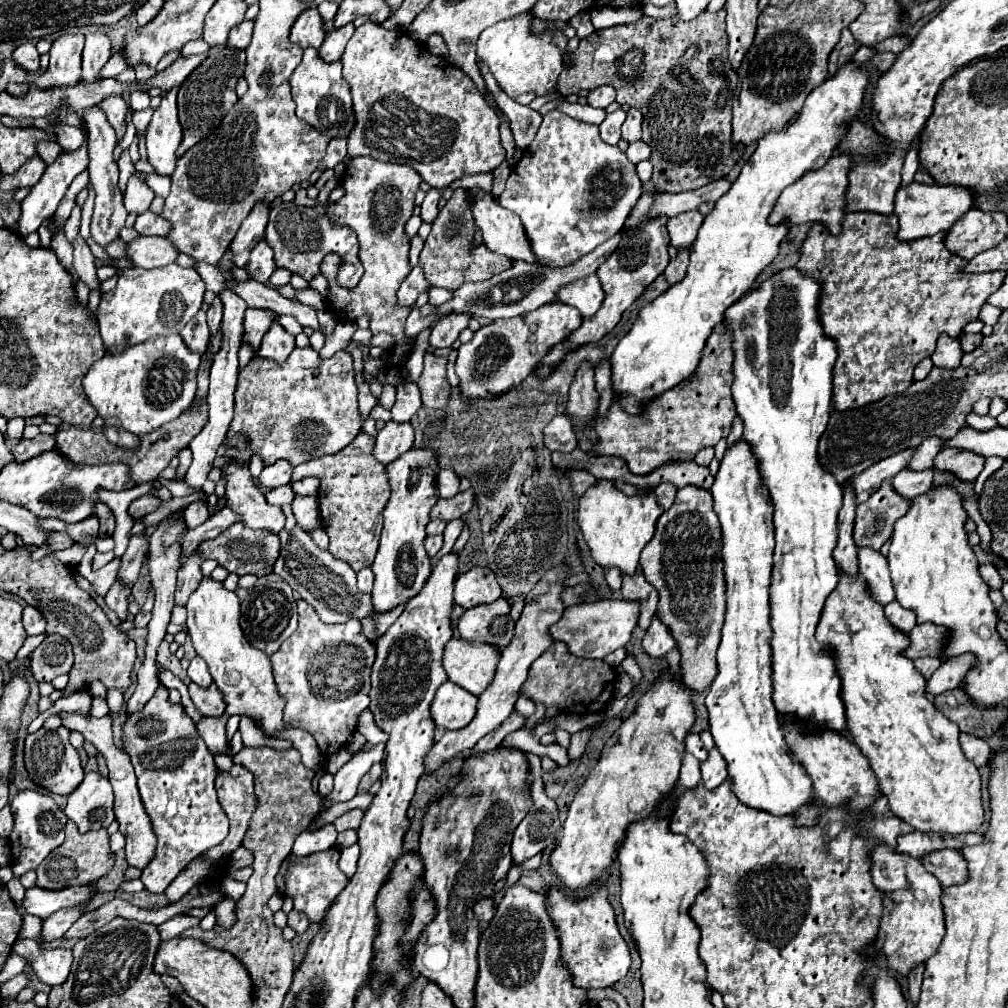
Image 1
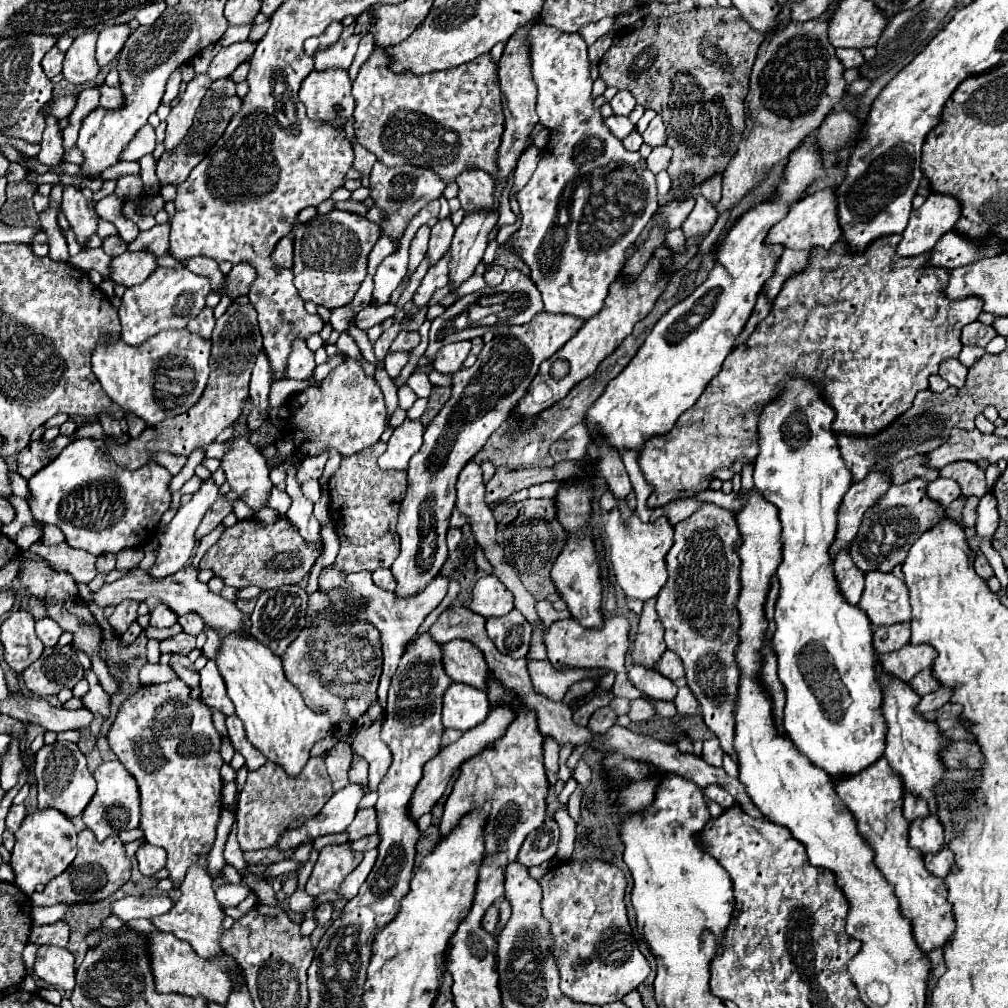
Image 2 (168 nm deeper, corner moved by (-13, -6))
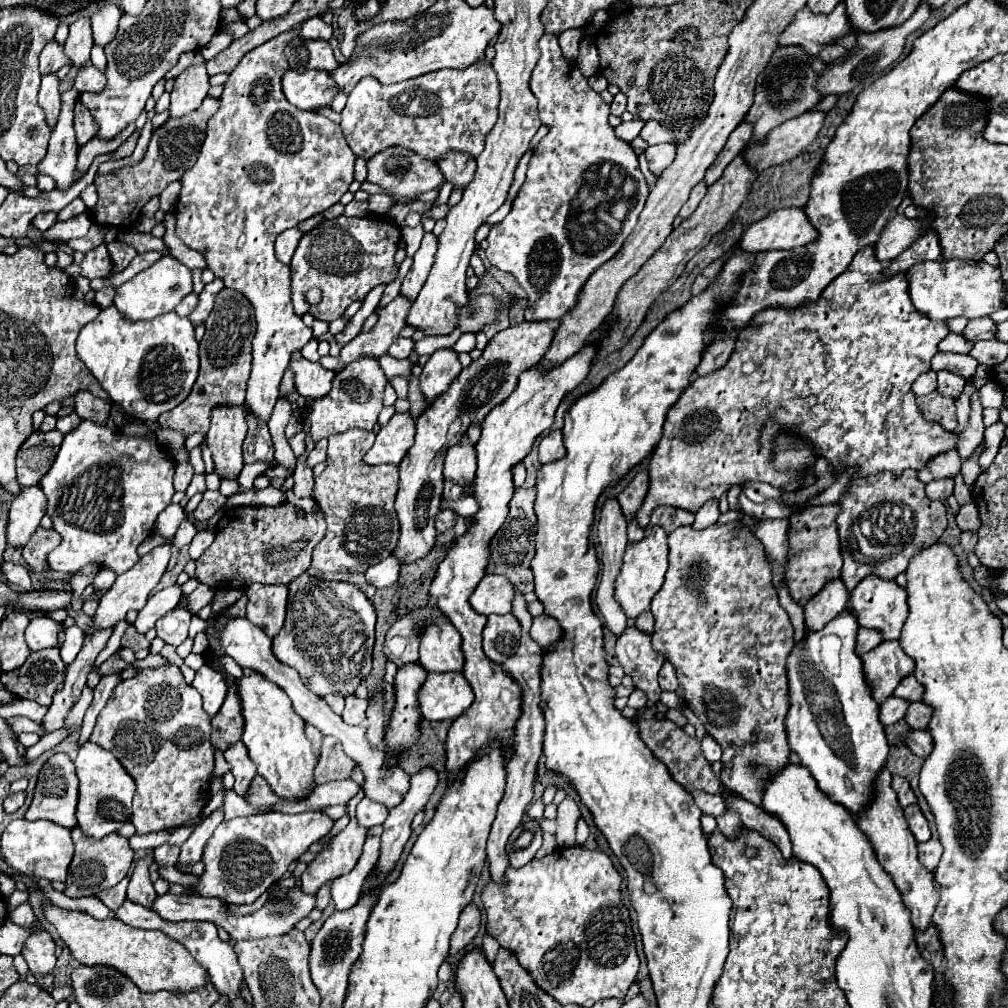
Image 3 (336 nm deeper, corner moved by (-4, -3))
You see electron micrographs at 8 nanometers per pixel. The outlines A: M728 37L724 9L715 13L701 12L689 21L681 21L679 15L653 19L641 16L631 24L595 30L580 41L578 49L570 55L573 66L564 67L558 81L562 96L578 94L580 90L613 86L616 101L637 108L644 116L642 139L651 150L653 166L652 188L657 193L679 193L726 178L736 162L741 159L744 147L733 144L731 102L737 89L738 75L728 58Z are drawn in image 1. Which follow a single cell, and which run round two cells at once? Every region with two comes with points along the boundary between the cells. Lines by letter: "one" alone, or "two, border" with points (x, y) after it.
A: one

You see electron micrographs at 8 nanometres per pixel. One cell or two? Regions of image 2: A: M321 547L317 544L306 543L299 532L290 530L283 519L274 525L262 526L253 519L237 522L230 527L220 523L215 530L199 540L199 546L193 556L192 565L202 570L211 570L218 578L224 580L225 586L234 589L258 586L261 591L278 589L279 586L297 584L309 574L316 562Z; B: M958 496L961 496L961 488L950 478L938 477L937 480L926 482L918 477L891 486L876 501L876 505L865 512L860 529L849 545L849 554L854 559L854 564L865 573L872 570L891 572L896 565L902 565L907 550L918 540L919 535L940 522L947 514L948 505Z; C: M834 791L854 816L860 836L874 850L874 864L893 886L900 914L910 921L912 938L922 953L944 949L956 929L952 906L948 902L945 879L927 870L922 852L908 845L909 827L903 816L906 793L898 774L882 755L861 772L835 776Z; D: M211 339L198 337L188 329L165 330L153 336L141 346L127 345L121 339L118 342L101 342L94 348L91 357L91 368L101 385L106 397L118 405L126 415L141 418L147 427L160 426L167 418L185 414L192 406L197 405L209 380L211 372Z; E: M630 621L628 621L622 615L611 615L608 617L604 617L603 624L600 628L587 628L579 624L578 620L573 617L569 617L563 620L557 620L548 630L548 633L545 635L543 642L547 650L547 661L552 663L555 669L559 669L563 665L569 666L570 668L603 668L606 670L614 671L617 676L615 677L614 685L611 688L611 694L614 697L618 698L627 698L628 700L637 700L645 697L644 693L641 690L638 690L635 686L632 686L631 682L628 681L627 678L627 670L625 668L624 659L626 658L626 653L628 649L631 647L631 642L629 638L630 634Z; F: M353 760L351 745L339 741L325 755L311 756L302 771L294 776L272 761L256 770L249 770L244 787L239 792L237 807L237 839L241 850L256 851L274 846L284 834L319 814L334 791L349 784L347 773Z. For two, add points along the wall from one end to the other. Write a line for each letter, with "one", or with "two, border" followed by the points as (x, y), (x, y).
A: two, border (227, 527), (203, 554), (199, 560), (199, 567)
B: two, border (927, 482), (925, 487), (926, 494), (946, 507)
C: one
D: one
E: one
F: two, border (323, 755), (331, 786), (335, 790)

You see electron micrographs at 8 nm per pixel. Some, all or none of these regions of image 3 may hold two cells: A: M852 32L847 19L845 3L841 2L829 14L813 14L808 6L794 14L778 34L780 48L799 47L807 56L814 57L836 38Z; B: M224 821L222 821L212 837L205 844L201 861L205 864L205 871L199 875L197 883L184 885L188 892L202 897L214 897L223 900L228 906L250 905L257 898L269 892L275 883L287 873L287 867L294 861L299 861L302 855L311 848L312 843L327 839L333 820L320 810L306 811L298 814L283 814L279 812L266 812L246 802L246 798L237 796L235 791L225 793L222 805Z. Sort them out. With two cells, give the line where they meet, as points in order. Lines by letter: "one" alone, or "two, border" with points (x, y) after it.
A: one
B: two, border (262, 810), (258, 813), (240, 815), (224, 820)

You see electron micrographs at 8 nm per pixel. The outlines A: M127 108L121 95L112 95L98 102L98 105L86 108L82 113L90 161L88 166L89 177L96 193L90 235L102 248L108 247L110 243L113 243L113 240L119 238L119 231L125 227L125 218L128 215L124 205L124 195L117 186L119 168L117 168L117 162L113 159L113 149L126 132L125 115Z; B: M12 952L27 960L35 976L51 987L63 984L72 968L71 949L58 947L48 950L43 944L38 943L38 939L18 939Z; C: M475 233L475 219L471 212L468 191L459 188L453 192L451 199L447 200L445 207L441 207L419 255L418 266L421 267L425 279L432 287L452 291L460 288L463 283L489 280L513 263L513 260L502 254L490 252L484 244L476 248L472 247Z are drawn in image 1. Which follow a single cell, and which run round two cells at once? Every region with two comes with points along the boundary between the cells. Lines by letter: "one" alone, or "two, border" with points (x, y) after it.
A: two, border (98, 104), (99, 109), (113, 128), (118, 140)
B: one
C: one

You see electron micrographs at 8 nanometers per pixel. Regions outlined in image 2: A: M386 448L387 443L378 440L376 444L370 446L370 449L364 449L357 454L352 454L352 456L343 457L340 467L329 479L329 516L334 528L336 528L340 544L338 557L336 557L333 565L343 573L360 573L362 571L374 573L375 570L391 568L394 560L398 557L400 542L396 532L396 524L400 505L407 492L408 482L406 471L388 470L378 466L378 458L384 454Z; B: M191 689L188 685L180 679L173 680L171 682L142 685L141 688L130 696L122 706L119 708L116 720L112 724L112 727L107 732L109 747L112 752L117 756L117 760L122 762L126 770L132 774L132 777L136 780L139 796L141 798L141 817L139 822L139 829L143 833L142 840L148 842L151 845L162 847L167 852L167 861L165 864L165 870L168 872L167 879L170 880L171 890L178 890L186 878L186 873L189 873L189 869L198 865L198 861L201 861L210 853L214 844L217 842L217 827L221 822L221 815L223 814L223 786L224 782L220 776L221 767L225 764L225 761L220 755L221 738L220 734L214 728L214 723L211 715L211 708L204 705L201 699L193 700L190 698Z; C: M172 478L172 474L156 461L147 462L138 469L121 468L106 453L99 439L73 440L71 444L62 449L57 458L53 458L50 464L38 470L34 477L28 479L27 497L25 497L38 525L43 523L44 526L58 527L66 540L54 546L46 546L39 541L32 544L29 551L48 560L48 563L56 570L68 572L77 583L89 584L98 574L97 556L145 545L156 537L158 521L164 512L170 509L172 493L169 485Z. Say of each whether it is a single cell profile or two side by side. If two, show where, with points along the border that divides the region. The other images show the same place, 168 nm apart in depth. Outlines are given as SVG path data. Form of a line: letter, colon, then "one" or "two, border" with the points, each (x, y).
A: one
B: one
C: two, border (65, 540), (72, 547), (85, 549), (96, 557)

